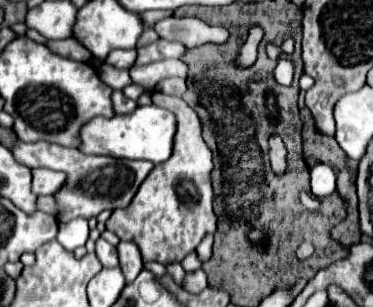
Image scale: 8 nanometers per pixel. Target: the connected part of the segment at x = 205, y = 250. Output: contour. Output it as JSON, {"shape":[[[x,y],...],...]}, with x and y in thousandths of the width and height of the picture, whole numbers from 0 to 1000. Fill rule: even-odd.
{"shape":[[[555,765],[555,772],[534,792],[534,805],[528,805],[528,831],[534,831],[539,857],[555,857],[555,850],[566,844],[566,798],[571,798],[571,785],[574,772]]]}

